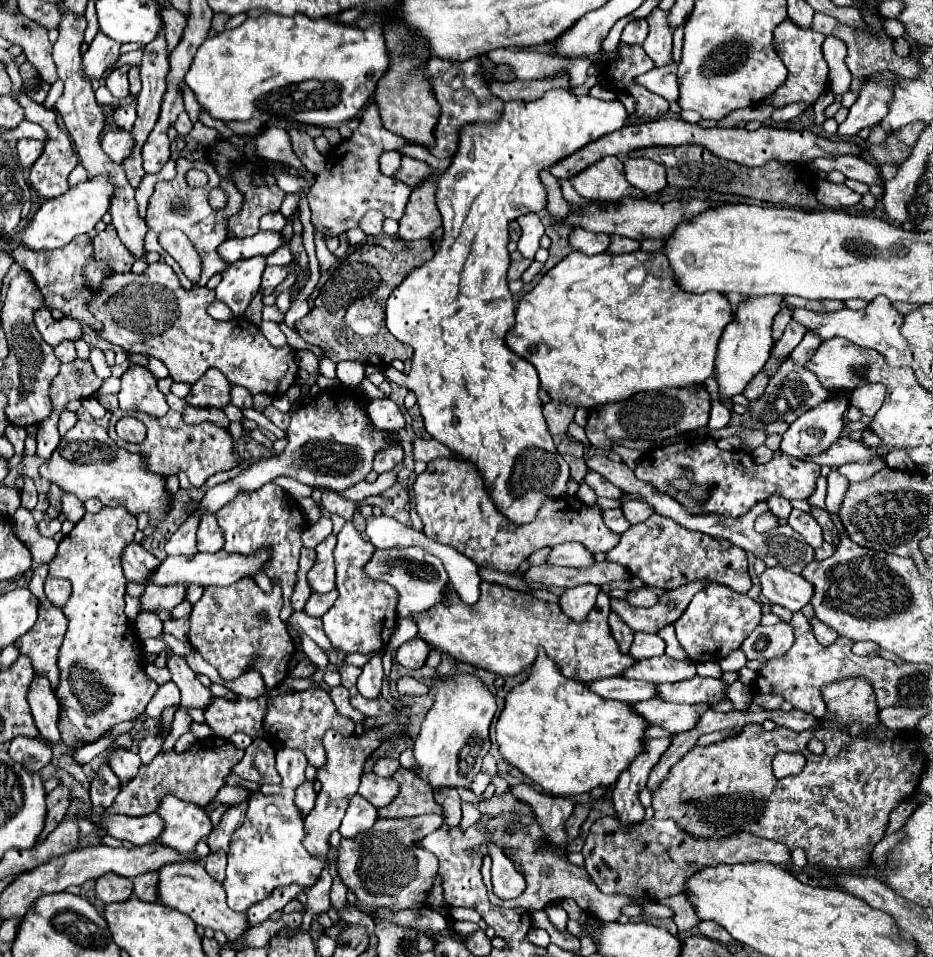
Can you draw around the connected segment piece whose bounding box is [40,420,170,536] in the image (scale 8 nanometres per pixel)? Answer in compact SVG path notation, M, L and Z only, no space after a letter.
M78 420L74 428L68 430L58 448L52 452L50 460L40 466L40 476L56 484L60 490L74 494L80 502L98 498L106 506L122 504L134 516L140 512L150 512L152 518L144 536L152 534L154 526L162 520L170 504L162 482L164 478L160 478L160 474L144 470L144 460L140 460L138 454L128 454L124 448L118 448L116 442L112 444L112 438L104 428L82 420Z

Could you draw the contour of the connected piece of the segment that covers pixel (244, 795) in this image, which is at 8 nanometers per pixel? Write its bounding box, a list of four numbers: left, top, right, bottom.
[204,786,250,814]

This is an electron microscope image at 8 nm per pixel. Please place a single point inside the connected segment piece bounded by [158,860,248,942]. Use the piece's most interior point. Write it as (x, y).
(186, 886)

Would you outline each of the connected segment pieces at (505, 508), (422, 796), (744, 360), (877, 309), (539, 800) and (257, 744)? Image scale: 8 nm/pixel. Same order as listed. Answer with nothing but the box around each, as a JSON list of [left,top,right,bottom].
[[383,90,630,524],[378,766,440,818],[716,298,782,398],[792,296,914,366],[512,784,576,850],[232,740,280,784]]

